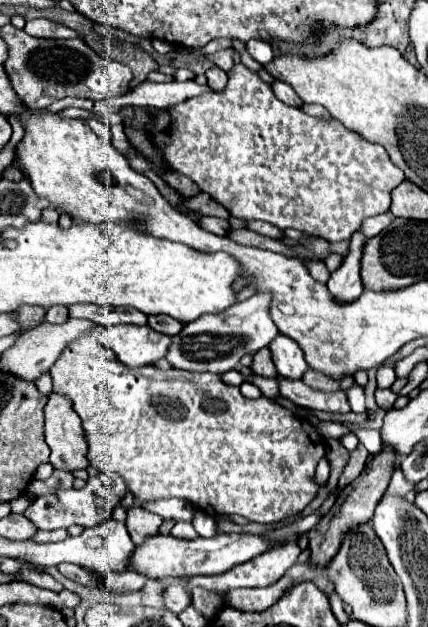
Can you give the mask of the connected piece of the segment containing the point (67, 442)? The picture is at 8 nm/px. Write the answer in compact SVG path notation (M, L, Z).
M56 391L50 393L46 405L46 443L50 445L50 463L56 469L86 469L86 441L78 413L72 409L72 401Z

